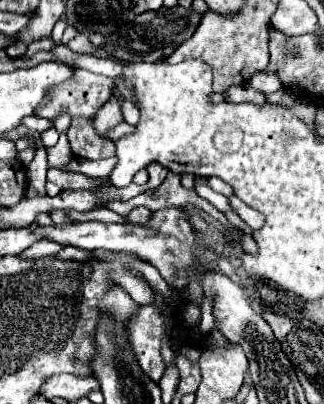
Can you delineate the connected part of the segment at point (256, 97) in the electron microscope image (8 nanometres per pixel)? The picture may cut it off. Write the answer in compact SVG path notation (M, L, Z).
M247 84L247 86L233 86L233 88L225 94L225 100L233 102L233 104L239 104L239 102L253 102L253 104L257 104L257 106L263 106L265 94L253 90L249 84Z

